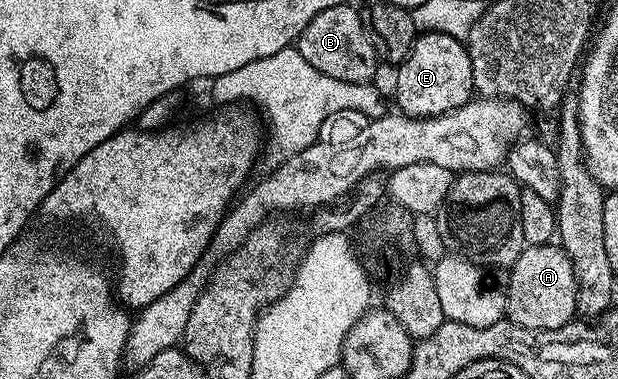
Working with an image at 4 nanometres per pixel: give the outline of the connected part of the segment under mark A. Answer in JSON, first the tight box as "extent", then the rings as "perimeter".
{"extent":[505,244,579,331],"perimeter":[[[548,244],[546,246],[529,246],[524,245],[521,256],[517,256],[517,260],[509,268],[509,274],[511,274],[511,279],[505,282],[505,289],[507,291],[507,312],[506,317],[510,321],[521,324],[525,328],[533,328],[534,330],[558,330],[562,331],[564,329],[563,325],[570,320],[571,317],[576,317],[577,307],[579,304],[579,279],[575,276],[575,269],[571,263],[571,257],[567,254],[566,250],[562,245],[559,244]]]}

